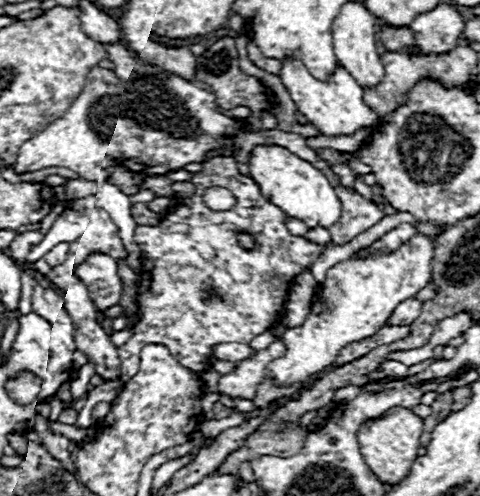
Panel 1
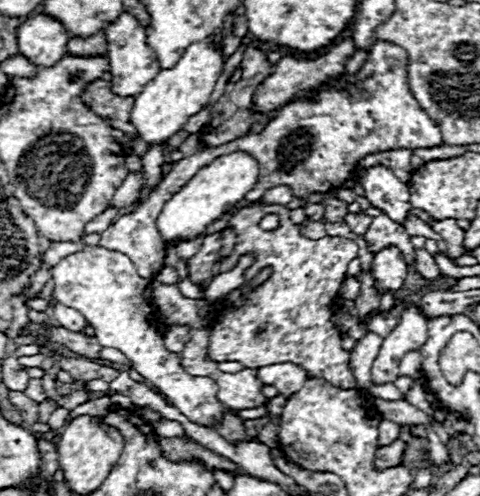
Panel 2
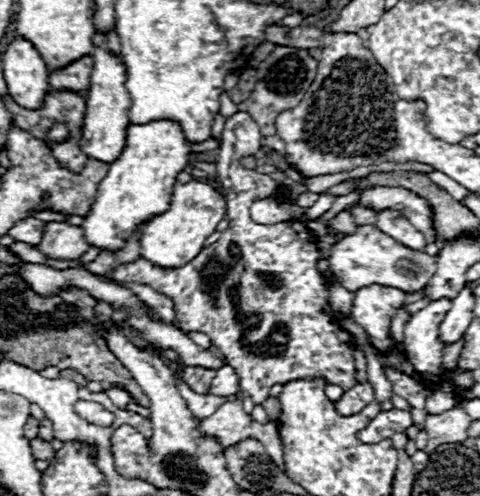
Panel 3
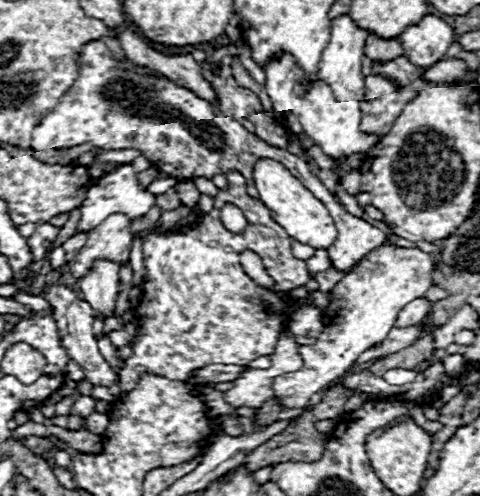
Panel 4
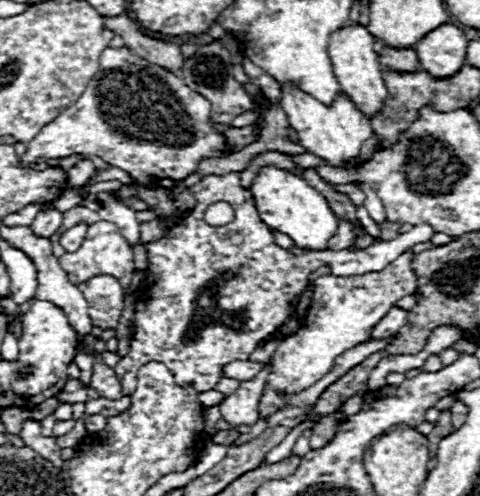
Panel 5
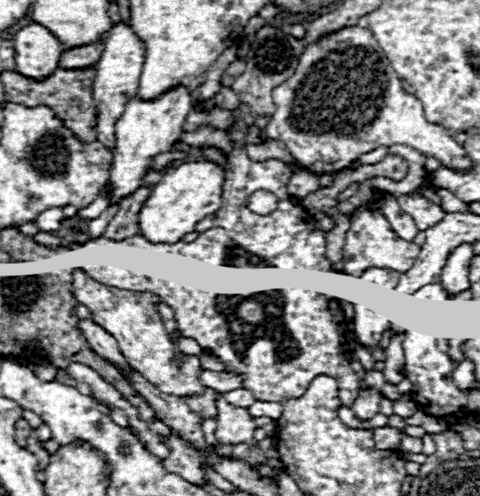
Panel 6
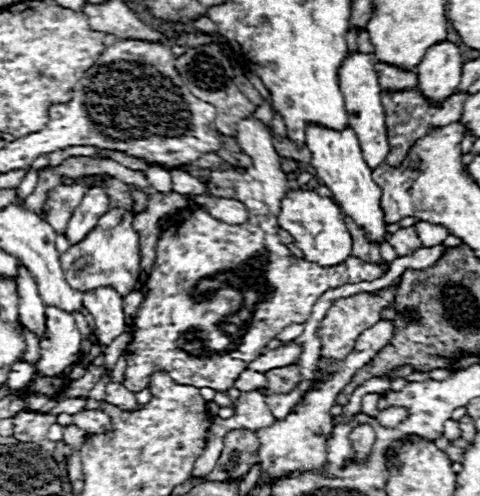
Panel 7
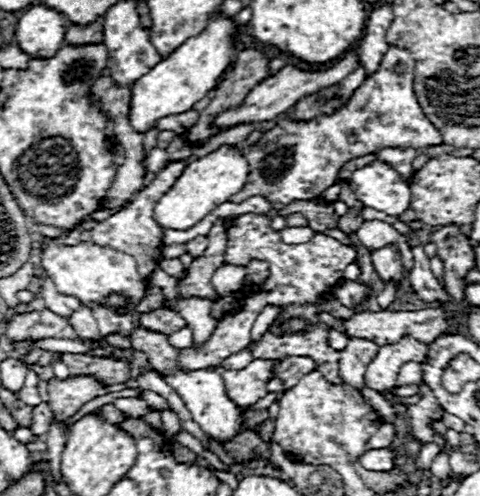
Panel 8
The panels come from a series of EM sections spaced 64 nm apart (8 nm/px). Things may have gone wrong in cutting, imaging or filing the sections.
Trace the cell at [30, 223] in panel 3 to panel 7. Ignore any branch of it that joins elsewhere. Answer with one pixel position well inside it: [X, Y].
[430, 235]

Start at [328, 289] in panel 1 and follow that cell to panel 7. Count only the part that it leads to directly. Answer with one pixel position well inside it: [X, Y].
[344, 324]

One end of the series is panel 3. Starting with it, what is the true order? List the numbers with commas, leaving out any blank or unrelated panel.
3, 7, 6, 5, 1, 4, 2, 8

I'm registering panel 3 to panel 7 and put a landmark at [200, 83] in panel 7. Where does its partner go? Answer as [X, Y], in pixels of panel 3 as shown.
[290, 88]

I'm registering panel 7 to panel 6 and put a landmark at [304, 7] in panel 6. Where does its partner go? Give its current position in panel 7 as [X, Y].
[176, 25]

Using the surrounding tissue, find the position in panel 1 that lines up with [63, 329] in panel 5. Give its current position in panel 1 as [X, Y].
[66, 314]

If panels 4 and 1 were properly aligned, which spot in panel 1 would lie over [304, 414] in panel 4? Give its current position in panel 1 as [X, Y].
[290, 406]

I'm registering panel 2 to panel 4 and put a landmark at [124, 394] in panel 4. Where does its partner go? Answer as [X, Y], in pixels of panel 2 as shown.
[359, 396]

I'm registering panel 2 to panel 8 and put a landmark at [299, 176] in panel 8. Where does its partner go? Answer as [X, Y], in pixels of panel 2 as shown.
[313, 168]

